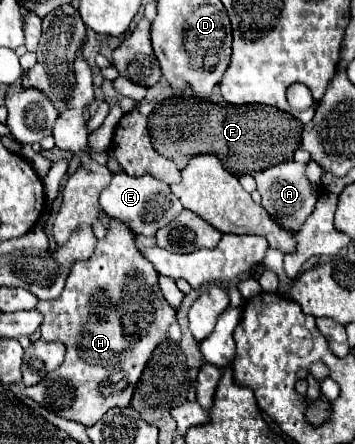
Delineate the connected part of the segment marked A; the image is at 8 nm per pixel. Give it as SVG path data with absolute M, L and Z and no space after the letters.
M285 161L279 163L275 167L269 167L265 171L255 173L255 181L257 181L257 191L261 193L261 205L263 209L273 217L273 221L279 227L285 227L293 233L297 233L305 219L313 213L313 207L319 199L317 187L313 187L313 183L309 183L309 179L305 179L305 163L295 163L295 161Z

